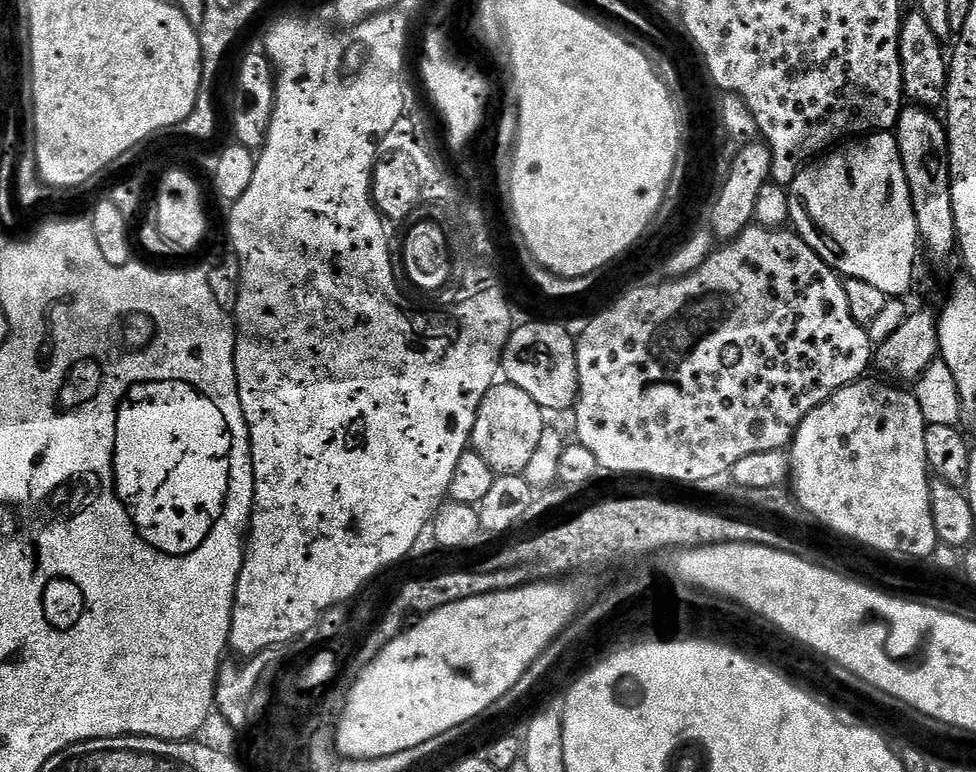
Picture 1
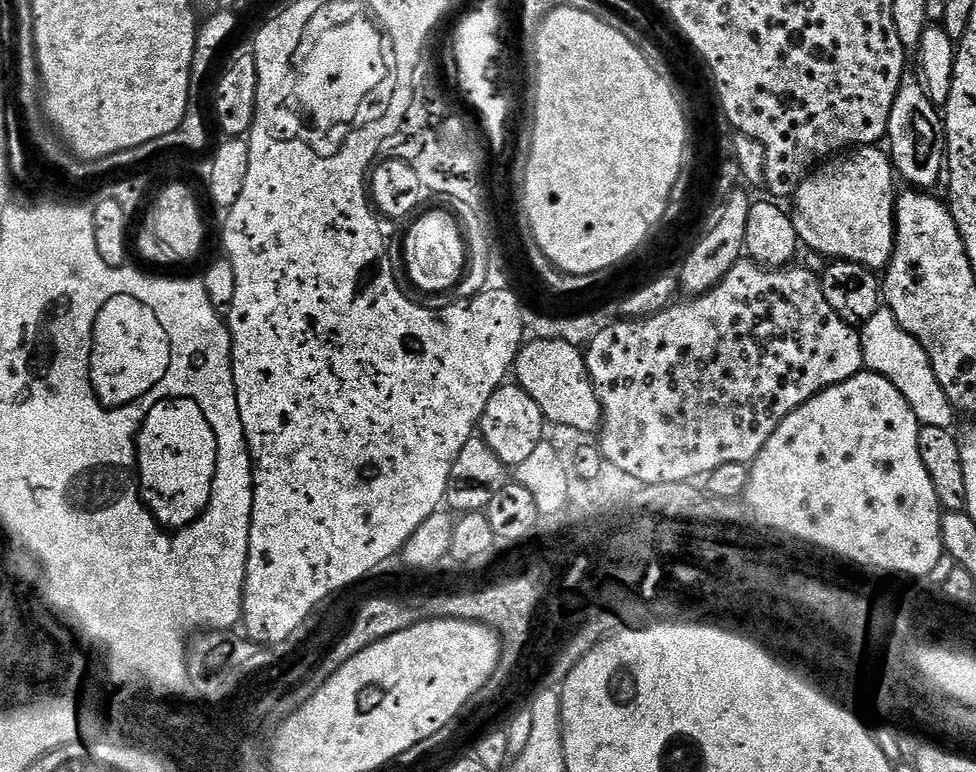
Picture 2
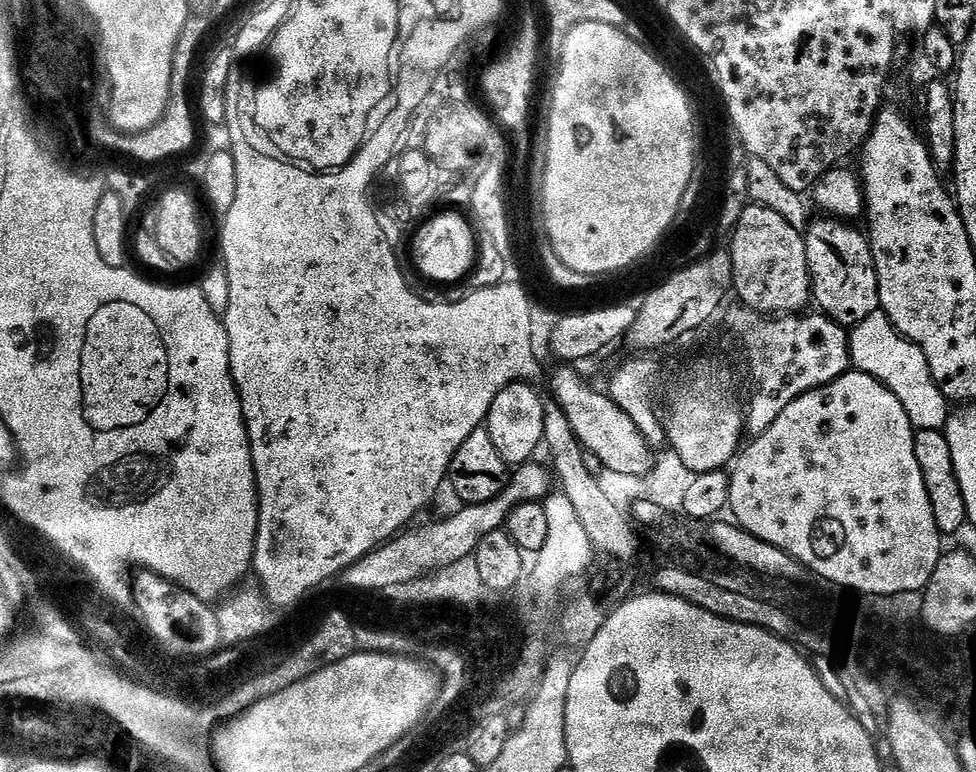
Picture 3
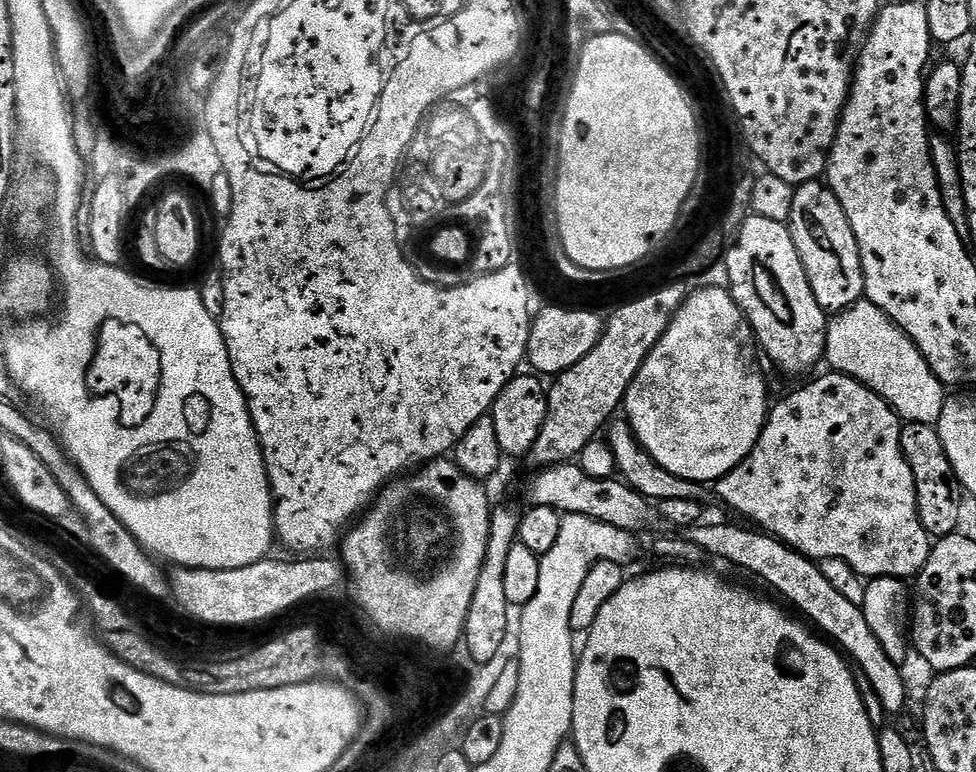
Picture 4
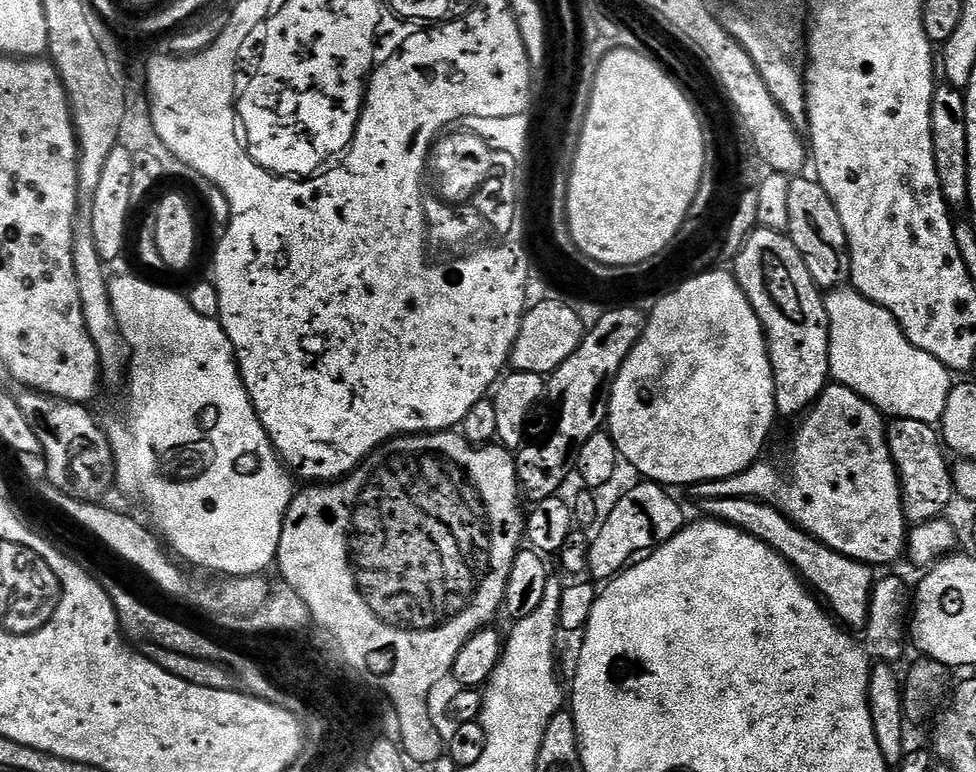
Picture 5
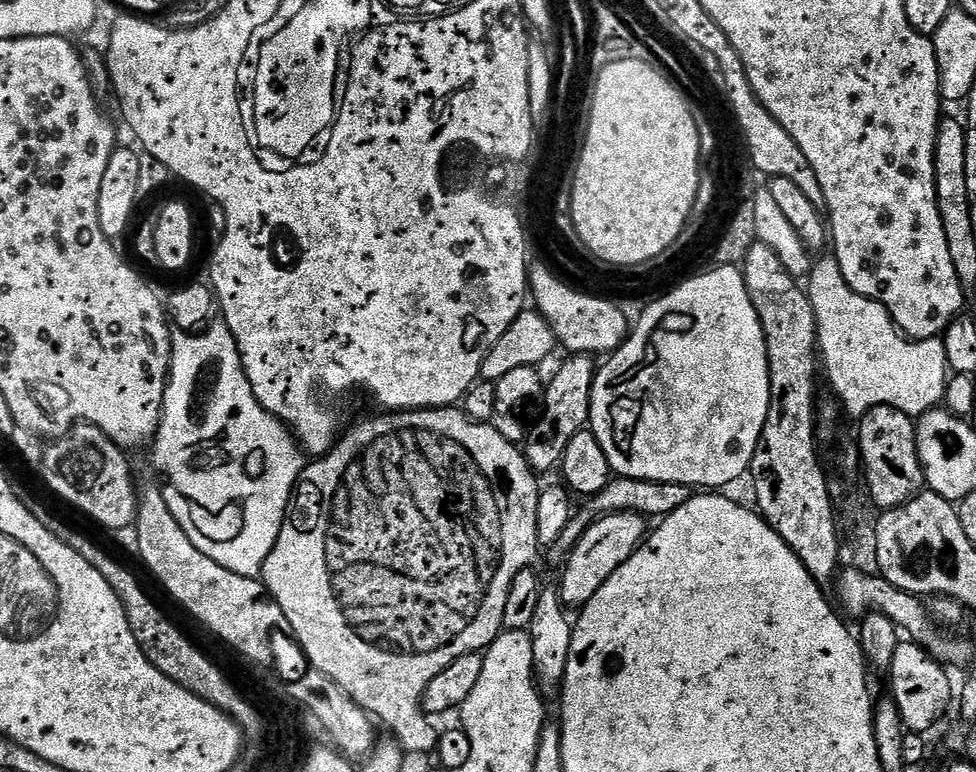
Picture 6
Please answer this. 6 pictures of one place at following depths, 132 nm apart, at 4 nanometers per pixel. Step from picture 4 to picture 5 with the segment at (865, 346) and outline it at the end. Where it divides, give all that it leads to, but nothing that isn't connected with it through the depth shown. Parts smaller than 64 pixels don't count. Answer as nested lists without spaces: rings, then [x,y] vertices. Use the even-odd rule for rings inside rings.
[[[851,286],[831,289],[824,296],[824,309],[828,315],[828,371],[835,383],[854,390],[863,400],[868,400],[879,412],[884,413],[885,417],[926,422],[933,426],[943,421],[946,398],[952,389],[954,376],[946,366],[942,366],[942,362],[938,362],[938,358],[934,358],[934,354],[918,350],[918,346],[904,337],[904,331],[885,308],[870,302]]]

